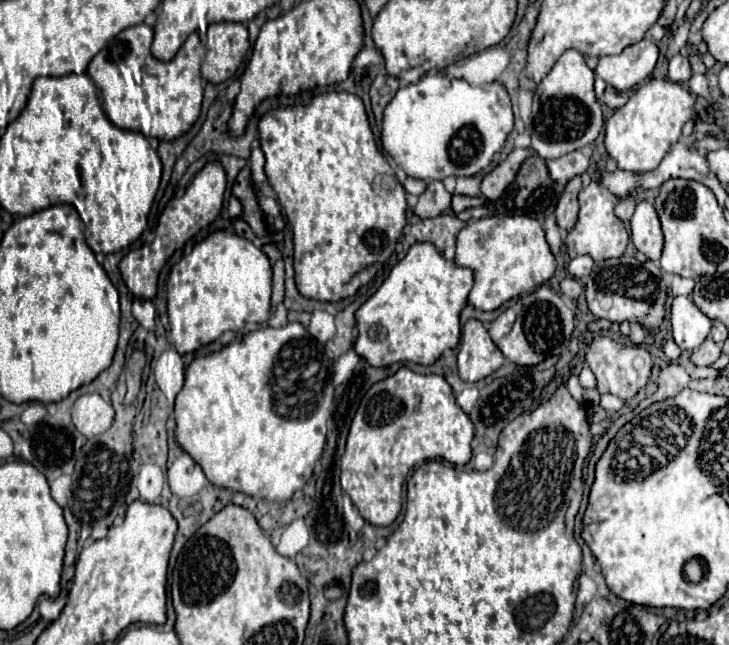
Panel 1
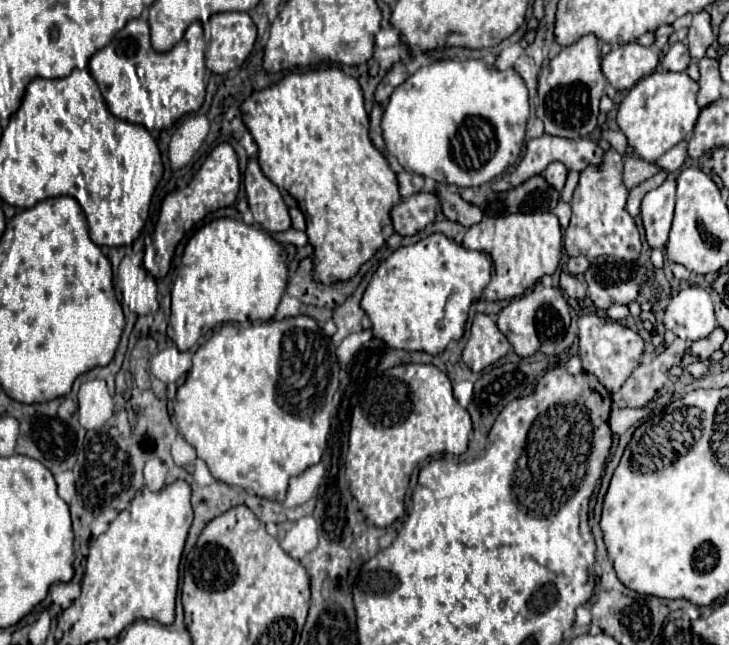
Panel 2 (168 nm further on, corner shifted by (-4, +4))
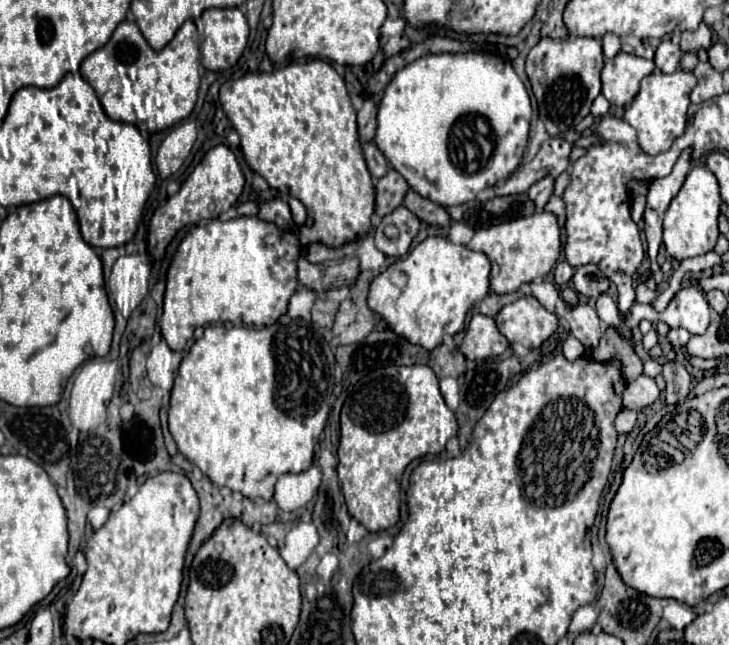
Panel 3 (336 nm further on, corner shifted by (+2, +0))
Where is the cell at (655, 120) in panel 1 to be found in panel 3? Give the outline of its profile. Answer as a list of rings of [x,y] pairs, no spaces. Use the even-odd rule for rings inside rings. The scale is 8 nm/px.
[[[676,69],[674,73],[666,75],[662,71],[654,71],[648,77],[642,79],[640,91],[632,105],[626,109],[624,119],[636,129],[638,133],[638,145],[644,149],[644,153],[658,155],[674,143],[676,137],[684,133],[686,127],[686,111],[690,105],[690,93],[696,87],[696,77],[692,71]]]

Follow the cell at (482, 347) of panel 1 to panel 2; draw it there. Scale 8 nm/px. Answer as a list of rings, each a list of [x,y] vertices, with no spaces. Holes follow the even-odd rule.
[[[476,313],[474,321],[472,321],[470,339],[462,353],[462,361],[474,373],[478,373],[478,371],[486,369],[488,365],[496,363],[498,359],[502,359],[510,349],[512,347],[510,347],[508,339],[500,333],[494,319],[490,319],[484,313]]]

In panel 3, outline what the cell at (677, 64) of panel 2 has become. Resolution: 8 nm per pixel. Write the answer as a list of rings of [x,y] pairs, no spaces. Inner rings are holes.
[[[662,39],[662,43],[658,45],[656,49],[656,57],[654,57],[654,63],[660,71],[664,73],[674,73],[678,69],[678,63],[680,63],[680,57],[682,57],[682,51],[678,45],[674,45],[670,39]]]

